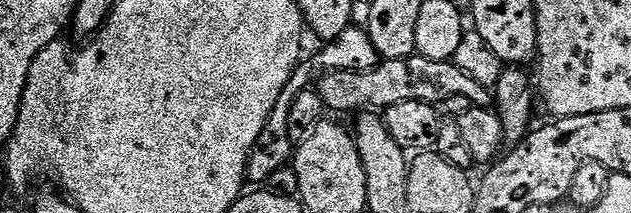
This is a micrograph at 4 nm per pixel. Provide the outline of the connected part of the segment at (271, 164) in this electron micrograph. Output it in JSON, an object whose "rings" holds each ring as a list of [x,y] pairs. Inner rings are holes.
{"rings":[[[363,27],[346,29],[338,39],[330,42],[329,48],[323,47],[316,57],[311,57],[308,61],[307,58],[300,60],[289,83],[285,83],[285,91],[281,91],[281,95],[277,98],[277,107],[273,107],[273,115],[269,115],[257,143],[253,143],[253,151],[247,160],[247,181],[255,184],[252,185],[255,187],[266,186],[269,175],[286,169],[292,164],[293,146],[289,139],[289,110],[292,109],[293,99],[298,93],[308,89],[312,83],[318,82],[324,72],[330,70],[332,66],[337,69],[348,69],[354,73],[364,73],[377,68],[380,60],[377,47],[373,47],[373,39],[369,39],[366,28]],[[327,49],[331,49],[331,53]]]}

